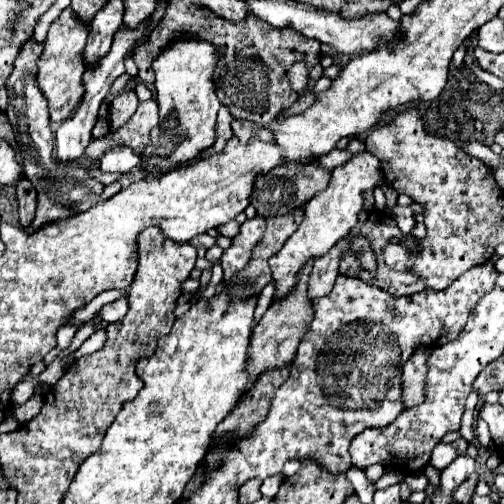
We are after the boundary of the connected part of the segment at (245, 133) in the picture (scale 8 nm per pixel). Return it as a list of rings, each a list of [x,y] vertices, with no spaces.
[[[240,118],[234,120],[234,136],[244,144],[248,144],[250,140],[256,140],[256,138],[262,142],[274,140],[274,134],[266,126],[260,126],[260,124],[254,124],[248,120],[240,120]]]

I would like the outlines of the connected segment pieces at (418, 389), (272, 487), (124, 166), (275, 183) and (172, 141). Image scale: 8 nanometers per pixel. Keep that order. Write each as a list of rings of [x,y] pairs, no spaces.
[[[416,346],[412,358],[408,360],[408,364],[404,364],[404,406],[416,406],[426,396],[428,356],[430,356],[430,348]]]
[[[276,474],[276,476],[272,476],[272,478],[266,478],[266,480],[262,482],[262,496],[274,498],[276,492],[278,492],[278,488],[280,488],[280,484],[282,484],[282,480],[284,480],[282,474]]]
[[[114,148],[112,152],[106,152],[100,158],[100,170],[126,174],[138,166],[138,160],[140,160],[140,156],[134,154],[130,148]]]
[[[284,164],[284,166],[276,166],[272,168],[272,172],[268,174],[260,174],[254,182],[254,192],[250,196],[250,202],[254,204],[256,212],[270,218],[270,216],[282,216],[284,212],[290,212],[294,206],[302,206],[306,204],[306,200],[310,200],[316,192],[320,192],[330,180],[330,172],[324,170],[322,166],[316,164]]]
[[[182,34],[178,40],[172,40],[154,60],[152,60],[152,70],[156,74],[156,102],[160,106],[160,124],[152,132],[152,140],[142,156],[142,166],[150,172],[148,176],[162,174],[166,170],[176,168],[178,164],[184,164],[186,160],[192,160],[198,156],[204,148],[210,148],[216,142],[216,121],[218,110],[222,106],[218,96],[216,96],[216,84],[214,84],[214,70],[216,62],[220,60],[218,48],[208,42],[208,40],[198,40],[194,36]]]

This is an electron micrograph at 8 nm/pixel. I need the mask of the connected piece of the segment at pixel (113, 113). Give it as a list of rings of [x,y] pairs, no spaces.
[[[128,88],[122,94],[118,94],[110,102],[110,110],[108,110],[110,132],[116,132],[120,126],[124,126],[136,112],[136,108],[138,108],[138,96],[136,96],[134,88]]]

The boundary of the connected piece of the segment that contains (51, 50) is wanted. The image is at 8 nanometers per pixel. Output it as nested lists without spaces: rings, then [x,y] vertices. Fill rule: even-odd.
[[[64,8],[60,18],[50,26],[46,42],[44,42],[44,56],[40,58],[40,88],[44,88],[44,96],[48,98],[50,106],[50,116],[52,122],[64,122],[76,106],[82,102],[84,96],[84,72],[86,72],[86,62],[84,62],[84,46],[90,36],[90,22],[84,22],[76,16],[72,8]]]

